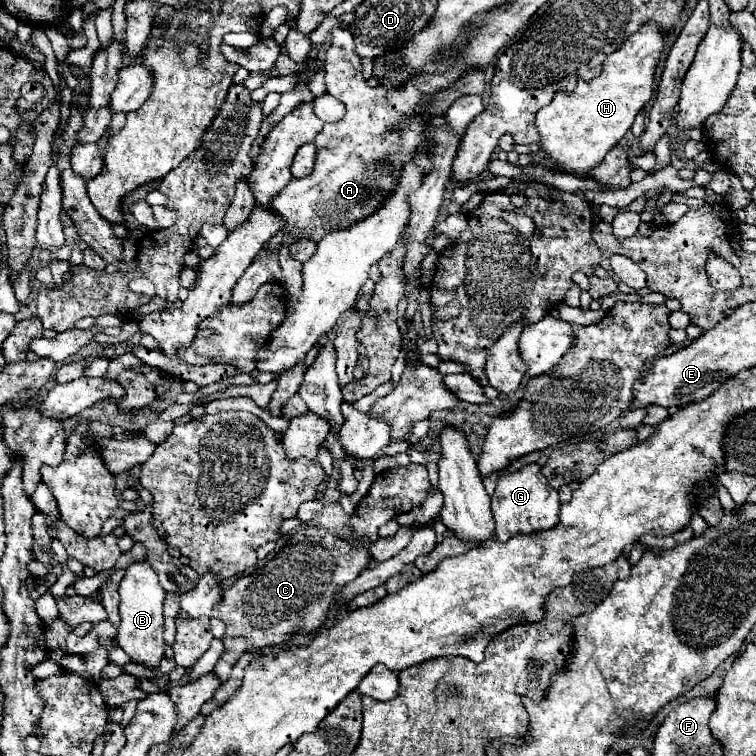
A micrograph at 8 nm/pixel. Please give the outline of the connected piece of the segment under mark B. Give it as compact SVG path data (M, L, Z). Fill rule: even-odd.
M147 560L133 562L131 566L125 568L125 576L119 582L119 596L121 596L121 604L119 604L121 624L117 634L119 646L131 656L133 662L139 662L147 668L157 668L165 652L165 640L163 640L165 592L159 586L155 570L151 568L151 564L147 564Z

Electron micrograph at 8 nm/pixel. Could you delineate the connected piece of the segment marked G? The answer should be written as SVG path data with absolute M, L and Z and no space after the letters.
M527 464L517 472L511 474L503 474L497 480L497 490L491 498L491 510L493 510L493 518L495 518L495 536L499 542L507 542L511 536L519 534L519 532L537 532L537 530L547 530L553 528L559 520L559 496L557 490L551 488L551 484L547 484L547 480L543 480L543 472L539 472L539 464Z

